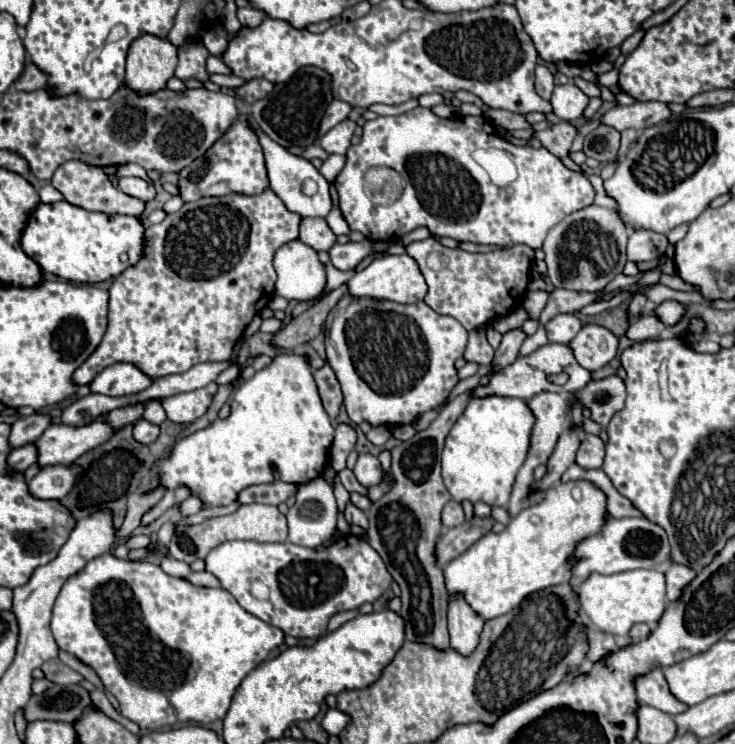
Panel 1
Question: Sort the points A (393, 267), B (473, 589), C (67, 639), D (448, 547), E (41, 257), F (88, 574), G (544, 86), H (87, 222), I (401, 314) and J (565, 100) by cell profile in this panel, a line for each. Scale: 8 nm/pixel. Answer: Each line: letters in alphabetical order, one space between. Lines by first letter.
A
B
C F
D
E H
G
I
J

